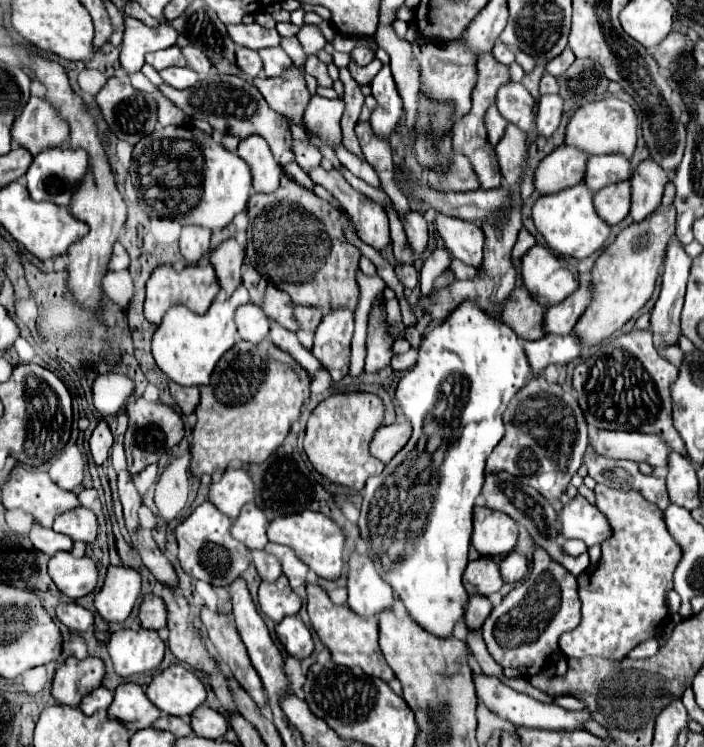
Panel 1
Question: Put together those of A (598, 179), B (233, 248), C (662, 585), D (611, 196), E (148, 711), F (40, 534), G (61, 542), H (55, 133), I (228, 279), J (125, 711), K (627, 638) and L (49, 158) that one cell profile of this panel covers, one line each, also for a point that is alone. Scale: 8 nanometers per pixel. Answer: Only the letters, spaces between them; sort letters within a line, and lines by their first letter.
A
B I
C K
D
E J
F G
H
L

